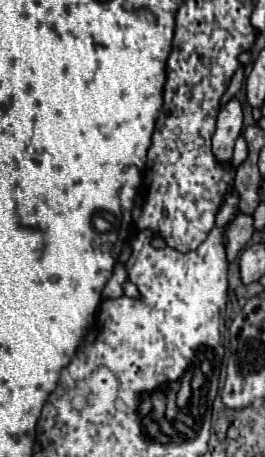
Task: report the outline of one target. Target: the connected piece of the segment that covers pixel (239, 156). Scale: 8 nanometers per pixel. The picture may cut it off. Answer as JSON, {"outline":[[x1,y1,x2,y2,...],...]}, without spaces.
{"outline":[[241,136,241,138,237,140,237,144,235,144,235,152,233,152,233,160,231,160,231,162,233,162,233,166,237,168,245,158,247,158,247,144,245,144,245,138]]}

